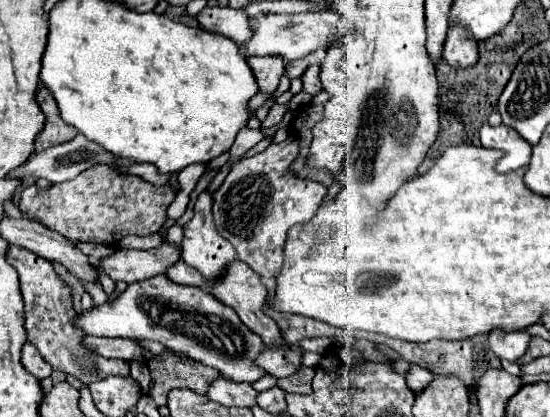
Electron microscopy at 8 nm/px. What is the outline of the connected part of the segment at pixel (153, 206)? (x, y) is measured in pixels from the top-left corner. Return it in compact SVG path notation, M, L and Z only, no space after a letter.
M97 164L81 172L77 178L53 184L47 190L39 190L35 184L25 186L21 190L19 210L45 228L69 238L73 244L95 242L117 246L127 234L155 234L165 224L167 206L173 202L173 198L175 194L169 184L157 188L137 176L121 176L111 166Z

